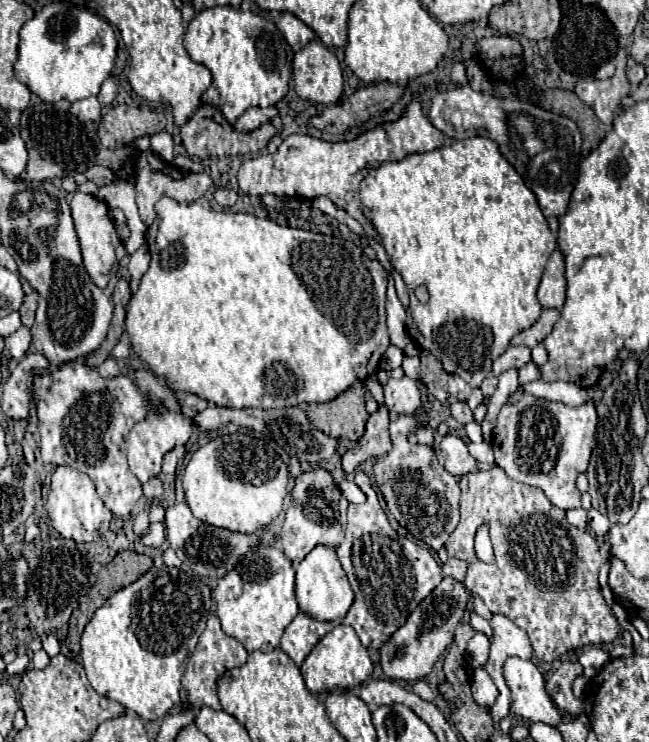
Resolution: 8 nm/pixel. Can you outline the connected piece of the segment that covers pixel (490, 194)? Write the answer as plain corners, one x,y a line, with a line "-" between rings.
472,137
370,169
360,183
360,201
408,291
414,293
418,285
426,285
430,293
428,303
416,301
412,295
406,319
410,337
420,349
436,355
446,373
460,375
470,387
480,387
492,371
492,361
508,349
516,333
532,327
542,311
536,289
546,261
556,249
556,237
534,193
500,155
492,139

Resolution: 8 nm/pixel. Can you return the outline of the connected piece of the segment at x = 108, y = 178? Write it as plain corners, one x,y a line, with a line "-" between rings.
90,167
86,171
86,177
98,185
108,185
116,179
116,175
110,171
110,169
104,169
104,167

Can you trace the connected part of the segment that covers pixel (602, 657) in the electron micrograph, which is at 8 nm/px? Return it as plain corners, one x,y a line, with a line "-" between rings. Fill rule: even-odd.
586,647
580,653
582,667
604,667
604,663
608,663
608,659
610,659
610,655
598,647

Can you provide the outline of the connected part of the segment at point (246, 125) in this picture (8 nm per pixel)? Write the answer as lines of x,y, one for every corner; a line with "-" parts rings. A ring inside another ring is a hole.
250,107
234,125
236,131
254,131
258,129
262,123
270,121
272,117
278,115
278,109
276,107
268,107
268,109
262,109
262,107

